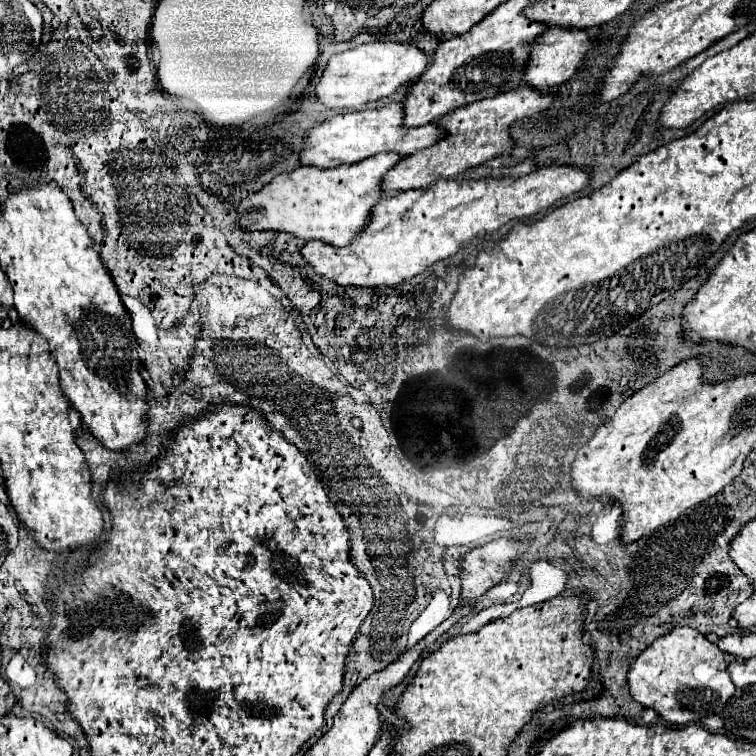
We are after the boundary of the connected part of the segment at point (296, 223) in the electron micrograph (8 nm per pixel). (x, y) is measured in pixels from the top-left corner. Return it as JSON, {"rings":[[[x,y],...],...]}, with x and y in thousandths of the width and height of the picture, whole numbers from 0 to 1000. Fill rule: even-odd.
{"rings":[[[503,202],[503,208],[489,208],[471,218],[450,218],[442,224],[410,218],[373,229],[315,271],[315,292],[328,306],[362,303],[386,308],[389,313],[423,316],[444,327],[458,327],[487,303],[492,274],[511,261],[505,250],[508,231],[532,210],[537,208],[529,202]]]}

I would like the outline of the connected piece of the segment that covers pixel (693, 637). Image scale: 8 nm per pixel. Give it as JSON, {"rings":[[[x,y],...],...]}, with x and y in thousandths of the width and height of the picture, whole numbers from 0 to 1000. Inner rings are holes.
{"rings":[[[894,829],[884,837],[884,843],[873,843],[873,848],[865,848],[857,858],[852,858],[852,864],[847,864],[833,880],[833,919],[847,933],[865,938],[878,954],[889,959],[907,959],[958,938],[971,917],[971,903],[960,888],[968,874],[984,877],[984,872],[974,872],[971,866],[952,861],[926,835]]]}

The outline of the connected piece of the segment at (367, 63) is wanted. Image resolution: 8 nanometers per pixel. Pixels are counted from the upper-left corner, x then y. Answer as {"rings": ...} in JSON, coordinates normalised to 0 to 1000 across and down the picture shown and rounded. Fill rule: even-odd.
{"rings":[[[497,54],[487,60],[476,60],[460,65],[455,70],[439,73],[423,110],[418,115],[421,131],[439,144],[476,144],[489,134],[508,131],[519,126],[524,118],[550,107],[563,94],[566,75],[550,57],[519,57],[519,54]]]}

